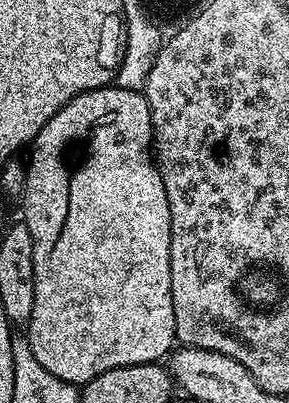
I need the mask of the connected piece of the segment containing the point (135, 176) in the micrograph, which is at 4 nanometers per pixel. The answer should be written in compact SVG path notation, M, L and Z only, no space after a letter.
M111 83L105 89L93 89L76 95L34 136L26 166L26 190L23 191L21 220L28 227L34 244L34 286L36 299L32 303L32 315L24 326L24 336L32 347L32 355L56 379L64 379L76 386L88 384L96 375L129 365L152 365L161 362L175 348L174 316L172 315L172 275L170 274L170 208L164 191L162 176L158 174L152 156L154 128L145 92L136 89L120 89Z

